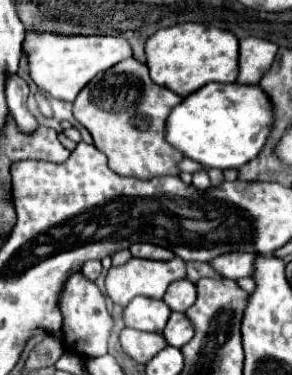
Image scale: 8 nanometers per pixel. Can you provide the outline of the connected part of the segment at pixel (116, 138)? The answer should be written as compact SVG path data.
M125 59L123 63L117 63L115 67L99 73L83 91L79 91L75 103L73 103L73 117L91 133L95 147L107 155L111 171L125 177L137 177L137 179L151 179L161 175L177 175L177 161L183 159L179 151L169 147L165 143L165 119L169 111L179 103L183 97L175 95L167 87L161 87L151 81L149 71L143 63L135 59Z

